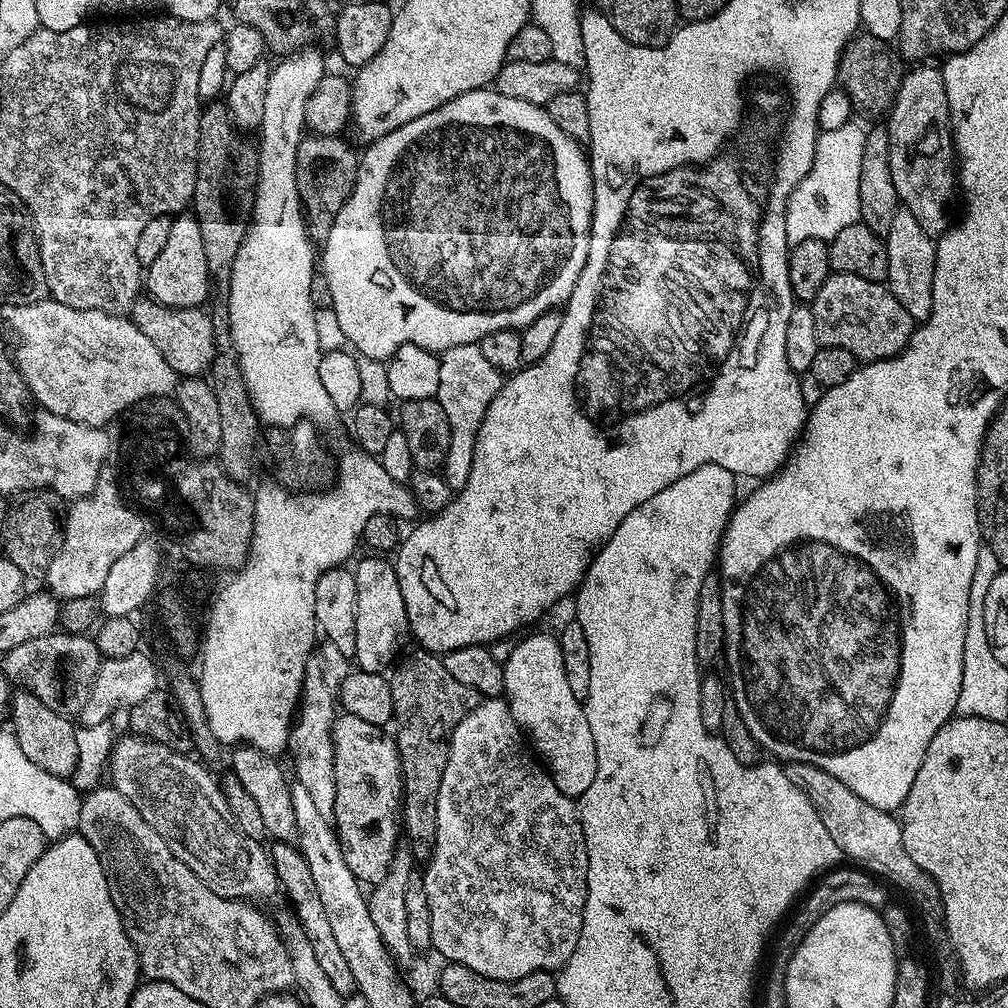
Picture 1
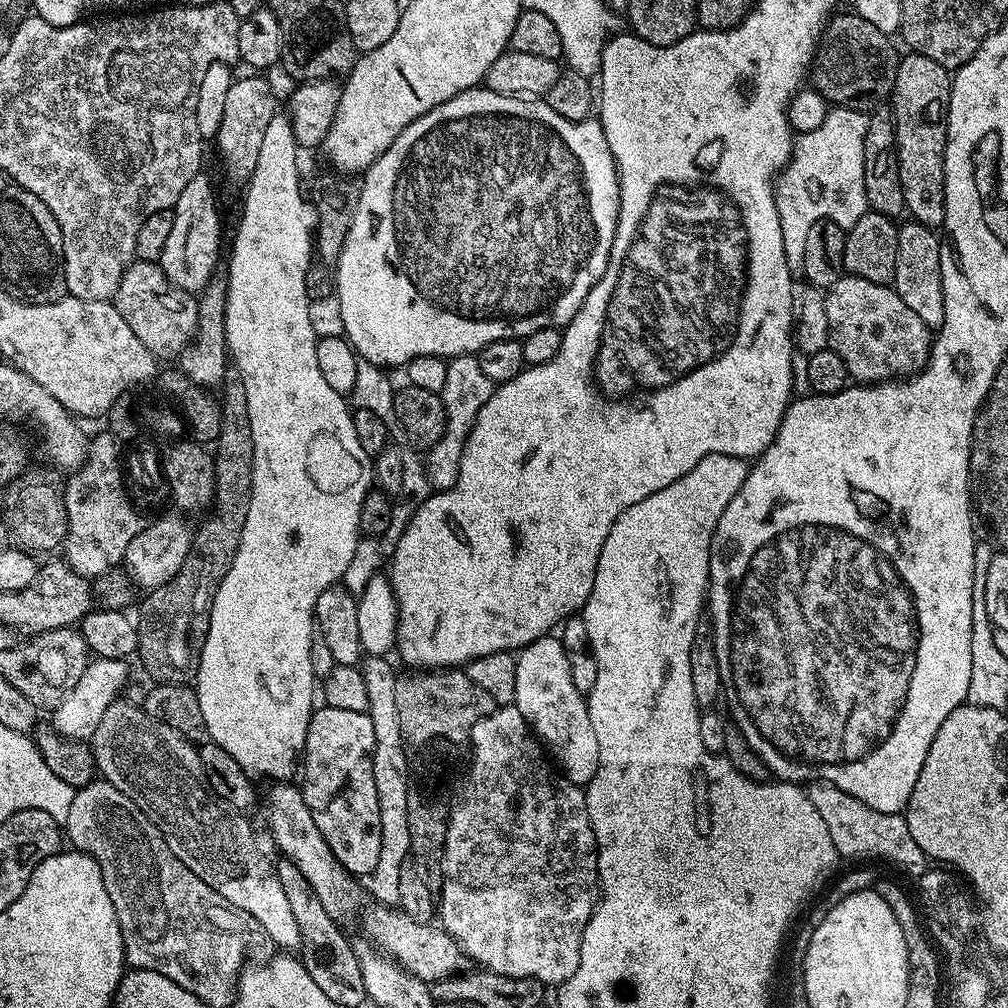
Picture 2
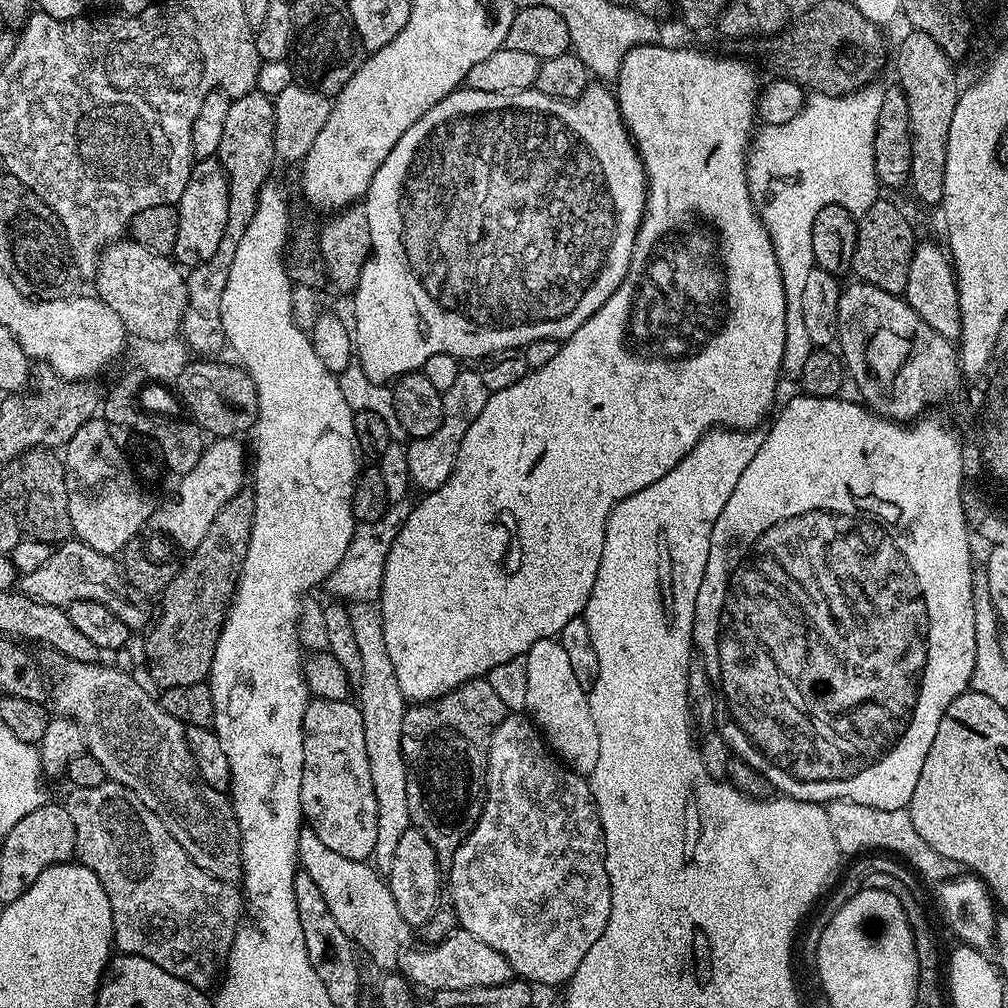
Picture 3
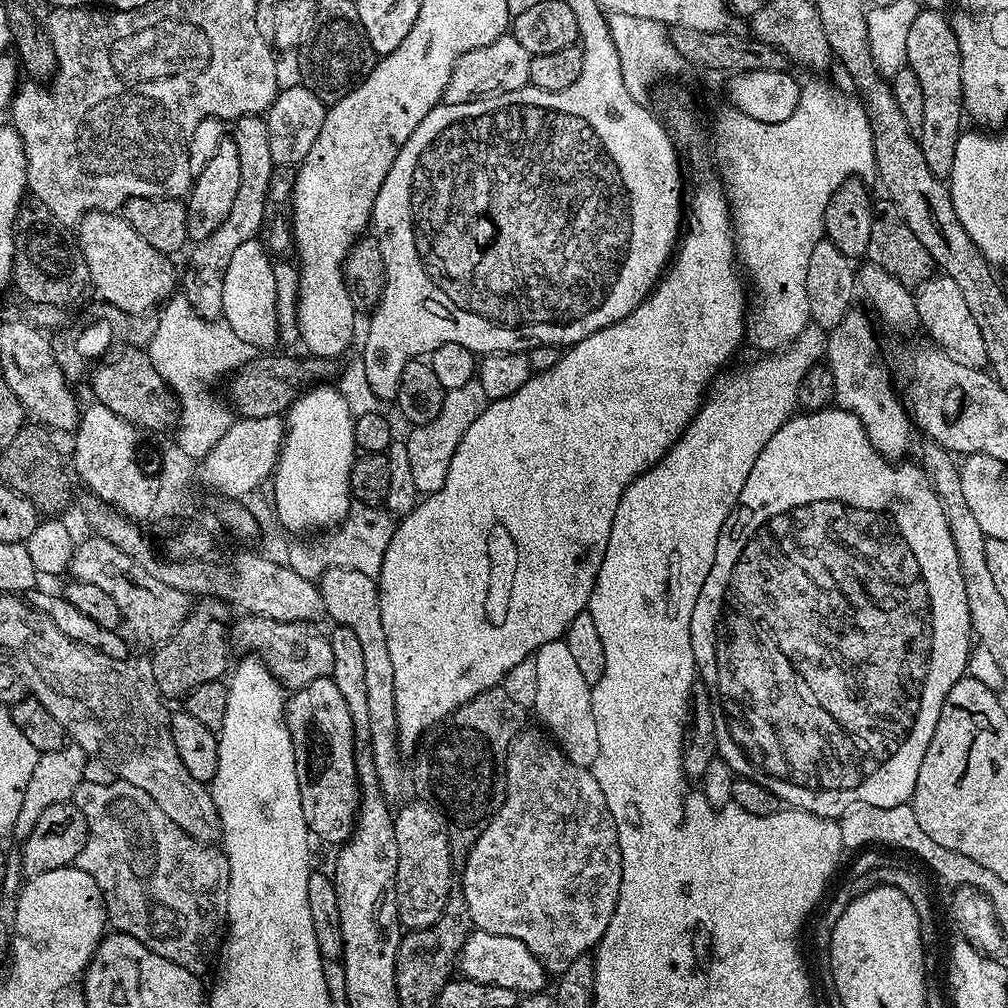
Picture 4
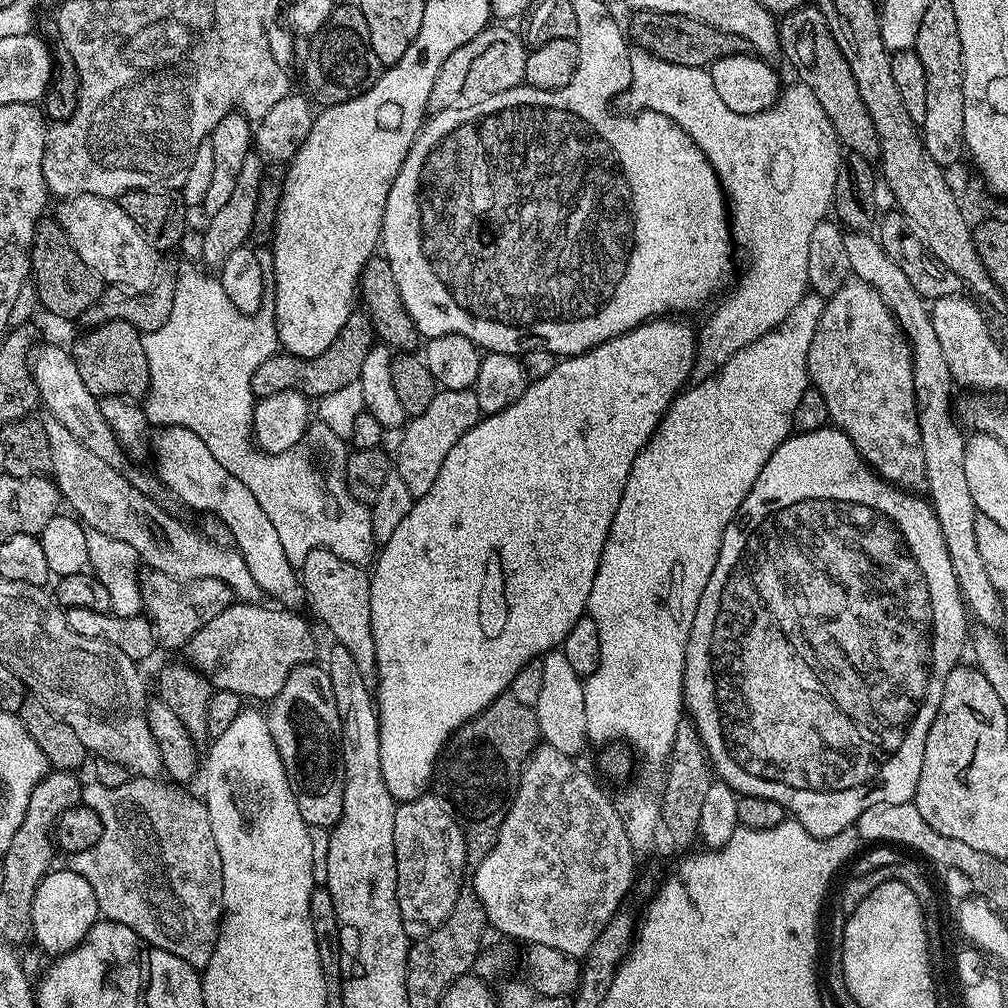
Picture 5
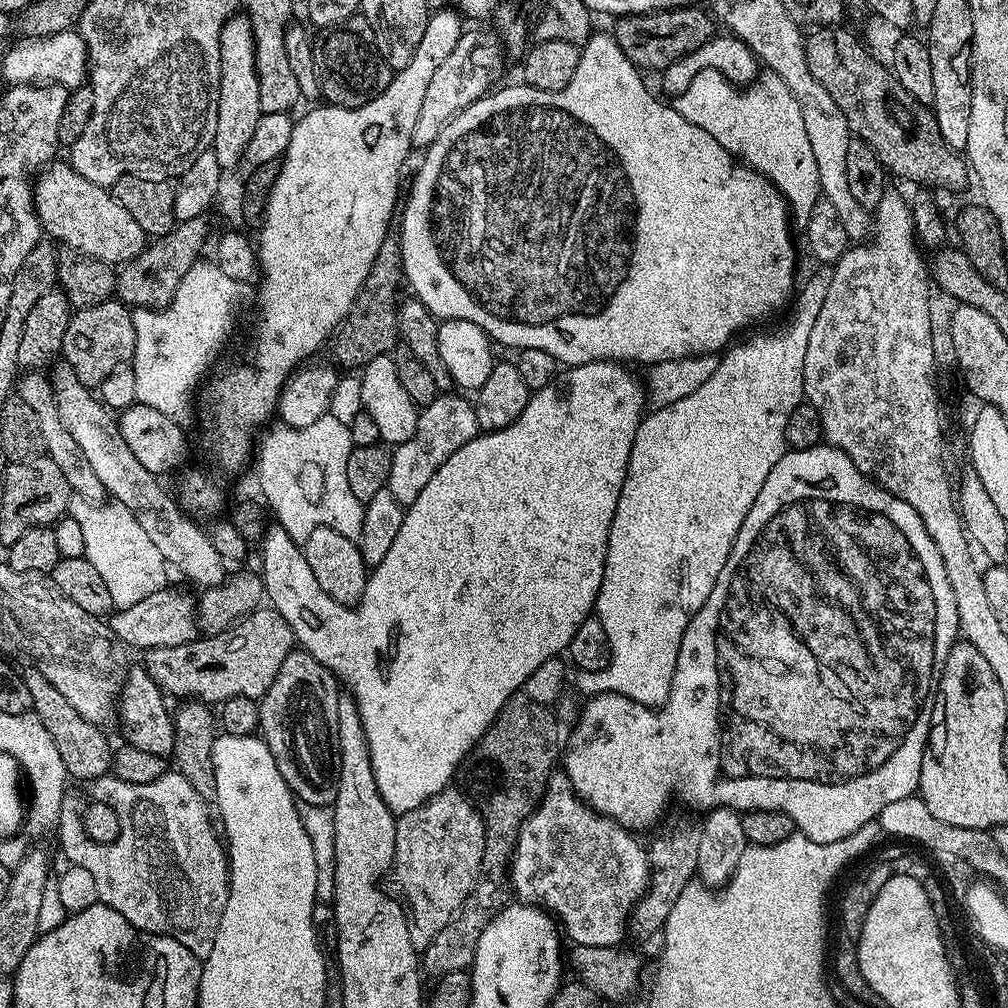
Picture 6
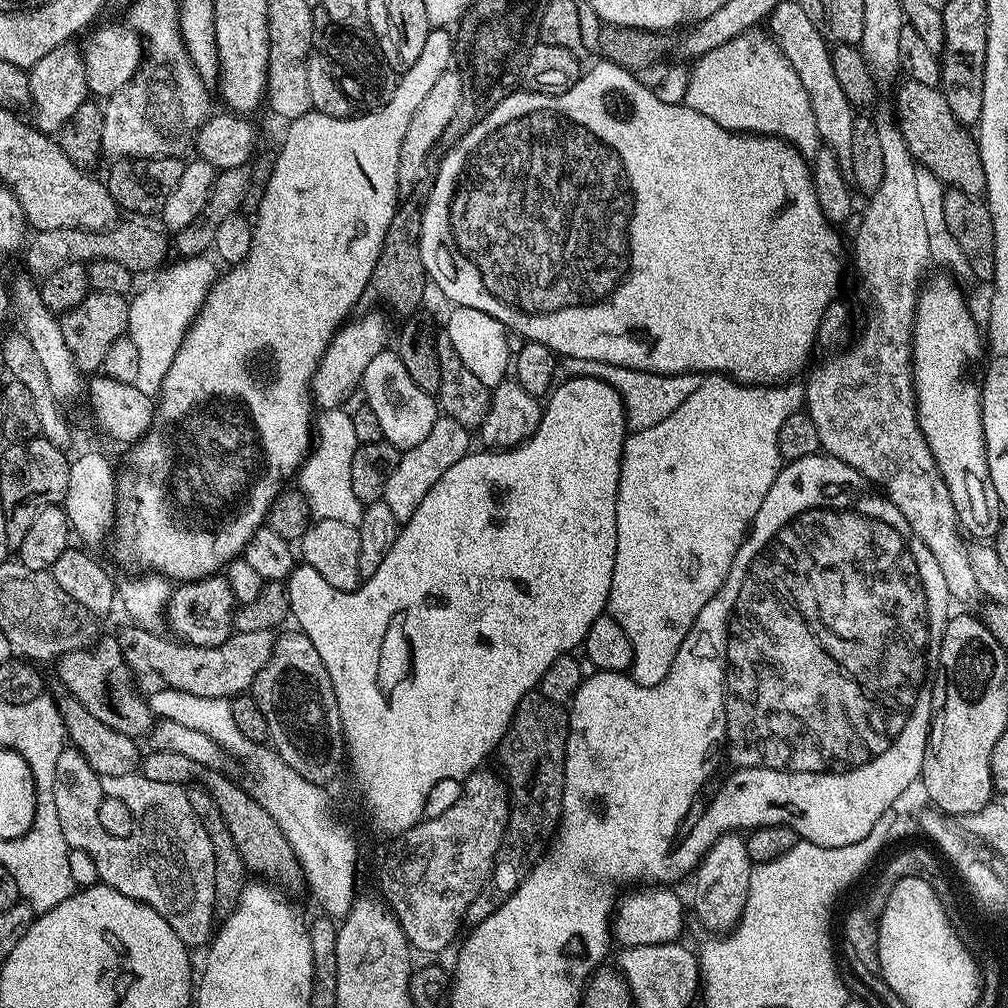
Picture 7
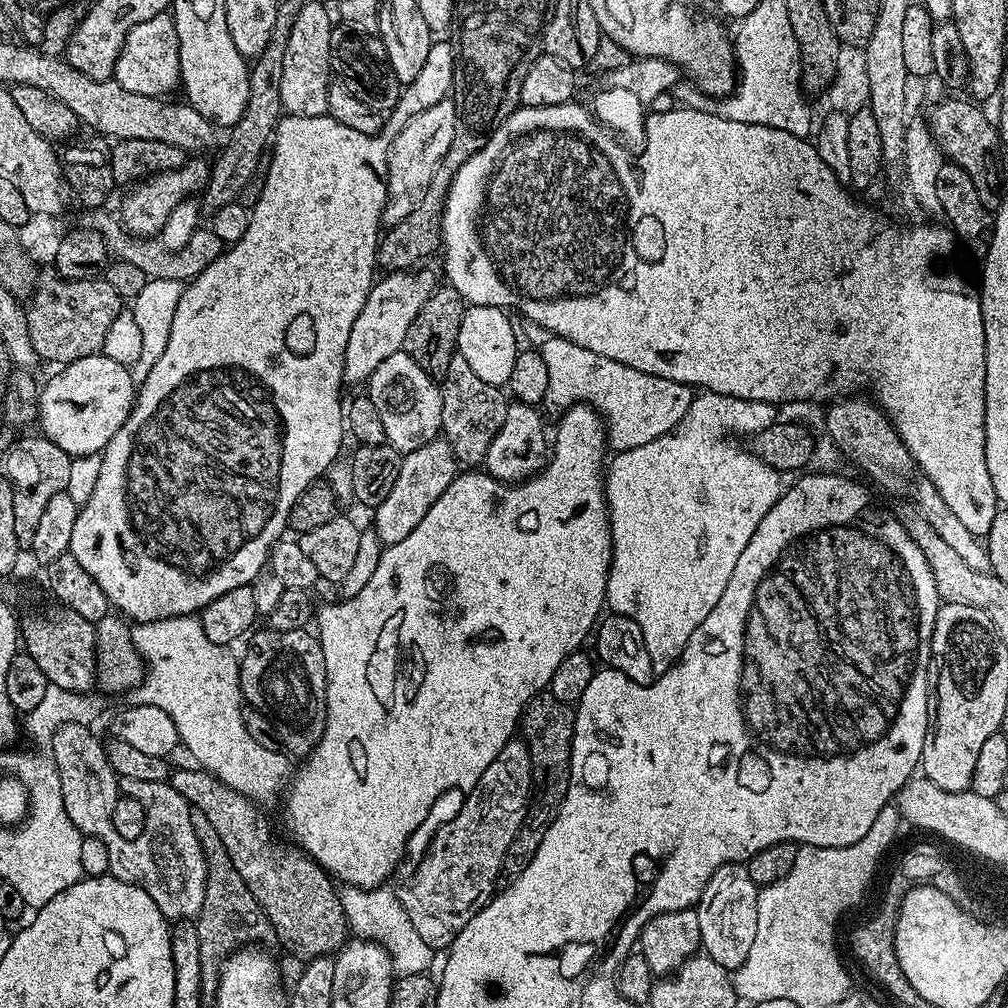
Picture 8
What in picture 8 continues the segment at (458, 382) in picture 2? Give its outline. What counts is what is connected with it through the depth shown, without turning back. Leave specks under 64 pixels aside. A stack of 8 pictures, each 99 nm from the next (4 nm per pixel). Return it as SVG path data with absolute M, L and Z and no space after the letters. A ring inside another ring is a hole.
M443 438L431 440L426 446L422 446L413 452L403 453L398 470L398 482L394 482L394 490L386 494L386 502L382 502L375 508L376 524L374 531L380 535L381 545L387 546L402 542L422 518L426 518L426 510L442 498L446 486L458 474L458 461L456 455L452 453L452 448L448 441Z

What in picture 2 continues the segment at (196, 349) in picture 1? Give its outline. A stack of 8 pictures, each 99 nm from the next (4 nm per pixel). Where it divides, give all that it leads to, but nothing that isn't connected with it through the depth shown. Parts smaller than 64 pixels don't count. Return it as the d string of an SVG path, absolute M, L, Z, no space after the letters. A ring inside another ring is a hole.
M142 259L129 264L114 297L116 308L122 318L126 318L126 326L134 330L138 342L142 342L142 346L146 346L146 350L150 350L157 358L179 357L191 344L198 322L196 301L193 293L172 287L166 274L162 274L159 263Z

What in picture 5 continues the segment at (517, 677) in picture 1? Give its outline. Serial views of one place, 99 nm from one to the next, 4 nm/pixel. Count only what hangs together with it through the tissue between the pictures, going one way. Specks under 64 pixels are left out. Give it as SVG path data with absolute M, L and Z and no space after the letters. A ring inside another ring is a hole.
M553 650L545 654L539 661L542 668L541 690L535 706L538 726L543 743L554 750L562 750L562 754L576 758L584 747L589 747L588 731L586 730L586 702L584 701L584 680L570 667L570 661L562 650Z

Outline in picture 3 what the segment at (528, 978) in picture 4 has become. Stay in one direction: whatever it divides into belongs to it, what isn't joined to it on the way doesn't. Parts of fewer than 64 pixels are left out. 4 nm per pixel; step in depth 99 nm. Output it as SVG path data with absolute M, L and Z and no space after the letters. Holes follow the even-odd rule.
M301 827L298 854L300 855L299 867L306 874L310 874L318 890L322 890L322 898L326 898L326 906L330 906L330 914L334 914L334 922L342 926L342 934L346 934L363 955L365 952L378 967L384 968L380 970L395 970L417 989L429 988L429 993L432 994L442 990L474 990L478 986L498 986L502 982L513 979L512 967L505 956L498 954L494 946L486 946L486 942L474 938L474 934L469 932L457 930L434 946L425 946L418 942L417 933L416 936L412 933L415 932L413 925L408 924L406 918L402 918L402 913L398 910L398 902L394 902L394 894L388 889L381 873L371 863L334 854L334 850L330 850L330 846L326 846L326 842L318 838L313 828Z

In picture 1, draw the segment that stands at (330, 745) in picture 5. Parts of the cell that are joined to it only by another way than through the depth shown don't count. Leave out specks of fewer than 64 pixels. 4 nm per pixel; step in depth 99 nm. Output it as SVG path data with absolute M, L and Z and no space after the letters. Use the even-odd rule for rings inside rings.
M347 714L337 715L336 720L332 724L332 746L336 751L336 760L334 762L334 778L336 779L336 797L334 798L334 806L332 807L331 819L334 821L336 836L340 840L340 849L342 850L342 858L346 858L346 866L355 874L361 885L371 886L382 882L382 878L386 878L386 870L390 870L390 862L394 858L398 841L396 841L396 832L398 836L398 809L402 804L402 777L400 774L400 751L396 748L395 739L384 737L385 729L378 724L370 722L362 722L362 718L354 718Z

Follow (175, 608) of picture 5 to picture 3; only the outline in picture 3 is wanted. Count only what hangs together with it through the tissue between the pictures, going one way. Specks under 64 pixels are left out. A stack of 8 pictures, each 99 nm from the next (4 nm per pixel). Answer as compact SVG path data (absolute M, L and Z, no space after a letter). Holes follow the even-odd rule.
M70 538L70 539L66 540L66 541L63 541L62 543L59 543L53 549L53 552L52 552L50 558L48 558L48 562L43 564L43 566L40 566L40 568L38 568L37 570L34 570L34 572L30 572L30 573L28 573L26 575L23 575L19 579L18 588L19 588L19 591L23 592L23 594L25 596L31 597L32 600L42 601L43 604L54 605L56 607L67 608L69 605L71 605L75 601L84 601L84 600L102 602L104 605L107 606L108 609L114 611L114 614L118 614L118 618L121 618L122 622L125 622L127 624L128 628L131 631L136 632L136 630L138 630L140 628L141 628L141 630L145 629L149 625L150 615L148 616L148 612L144 607L142 607L142 606L140 606L140 605L138 605L138 604L136 604L134 602L130 602L126 595L124 595L124 594L119 592L120 574L121 574L121 578L122 578L122 572L121 572L121 569L120 569L120 566L119 566L119 563L113 557L106 556L106 555L102 554L100 551L94 550L93 547L86 546L86 544L83 543L81 540L78 540L78 539L75 539L75 538Z

